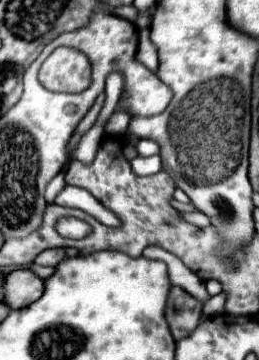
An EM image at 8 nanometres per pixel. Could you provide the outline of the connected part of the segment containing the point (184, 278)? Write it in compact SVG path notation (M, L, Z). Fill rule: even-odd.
M146 247L146 251L142 253L146 255L148 259L158 259L158 261L164 261L168 265L168 277L172 281L172 285L178 285L182 287L184 291L188 291L190 295L194 295L198 301L206 301L208 299L208 293L206 293L206 287L202 285L204 281L200 281L192 271L188 271L184 267L184 263L172 255L170 251L166 249L160 249L160 247Z

